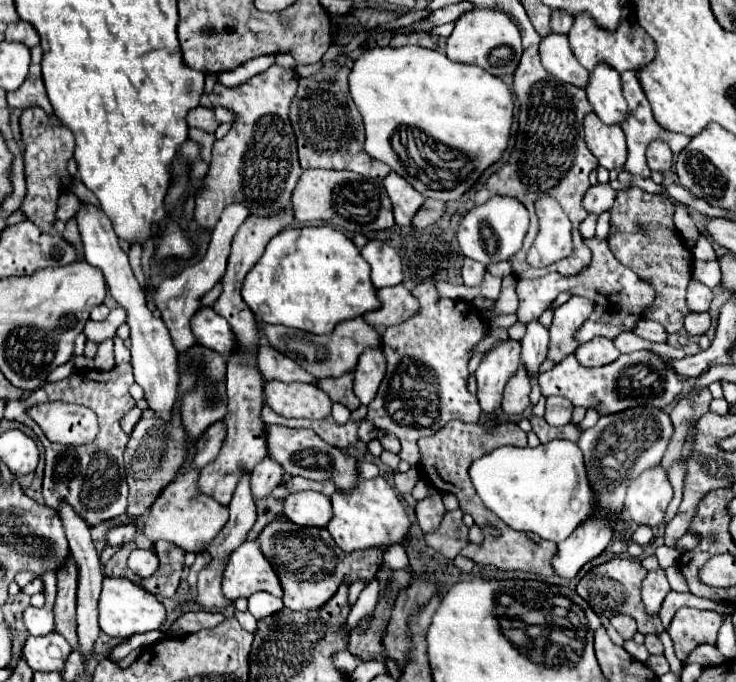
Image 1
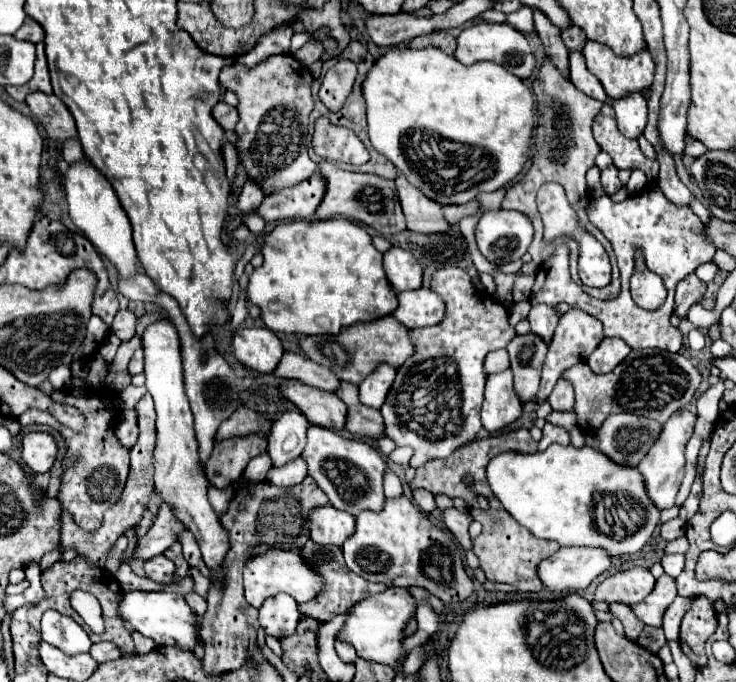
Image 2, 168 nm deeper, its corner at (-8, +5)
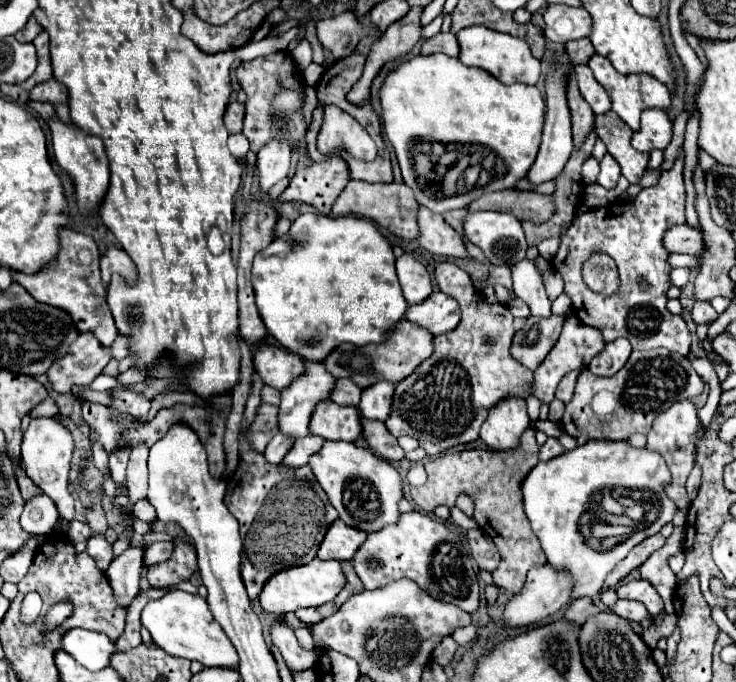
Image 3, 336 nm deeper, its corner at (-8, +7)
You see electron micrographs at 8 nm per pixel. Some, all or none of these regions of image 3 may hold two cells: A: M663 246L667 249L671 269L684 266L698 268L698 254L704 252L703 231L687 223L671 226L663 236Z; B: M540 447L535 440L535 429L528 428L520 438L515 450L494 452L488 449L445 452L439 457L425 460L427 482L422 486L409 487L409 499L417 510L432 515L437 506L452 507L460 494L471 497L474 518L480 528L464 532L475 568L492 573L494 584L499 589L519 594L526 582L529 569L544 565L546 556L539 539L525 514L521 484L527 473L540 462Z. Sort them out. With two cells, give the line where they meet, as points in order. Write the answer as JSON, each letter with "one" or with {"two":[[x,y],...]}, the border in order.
{"A":{"two":[[669,253],[678,252],[694,254],[696,256]]},"B":{"two":[[479,528],[490,538],[499,552],[500,560],[492,573]]}}

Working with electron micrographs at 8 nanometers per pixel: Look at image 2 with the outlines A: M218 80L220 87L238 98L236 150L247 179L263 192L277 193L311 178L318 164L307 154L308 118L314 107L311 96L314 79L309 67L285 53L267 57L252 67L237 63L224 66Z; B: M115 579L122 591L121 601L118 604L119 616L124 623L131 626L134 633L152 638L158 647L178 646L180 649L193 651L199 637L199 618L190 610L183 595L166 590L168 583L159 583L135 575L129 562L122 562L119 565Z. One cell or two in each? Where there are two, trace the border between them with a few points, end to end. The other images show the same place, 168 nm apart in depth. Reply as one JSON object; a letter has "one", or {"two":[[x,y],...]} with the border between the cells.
{"A":"one","B":{"two":[[165,590],[135,589],[122,592]]}}

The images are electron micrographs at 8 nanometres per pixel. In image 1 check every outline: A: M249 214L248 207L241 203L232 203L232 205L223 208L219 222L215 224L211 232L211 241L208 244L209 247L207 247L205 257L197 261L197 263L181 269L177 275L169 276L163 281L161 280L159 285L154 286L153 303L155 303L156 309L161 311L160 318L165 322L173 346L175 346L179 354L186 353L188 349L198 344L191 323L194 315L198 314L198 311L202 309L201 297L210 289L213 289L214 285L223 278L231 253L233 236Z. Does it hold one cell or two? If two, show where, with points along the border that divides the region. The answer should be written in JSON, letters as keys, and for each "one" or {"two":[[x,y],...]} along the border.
{"A":"one"}

